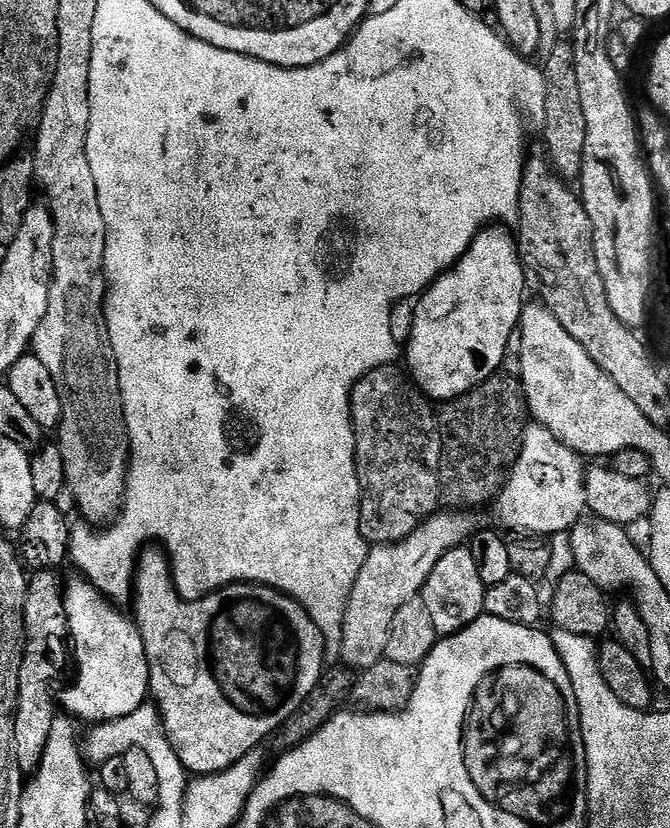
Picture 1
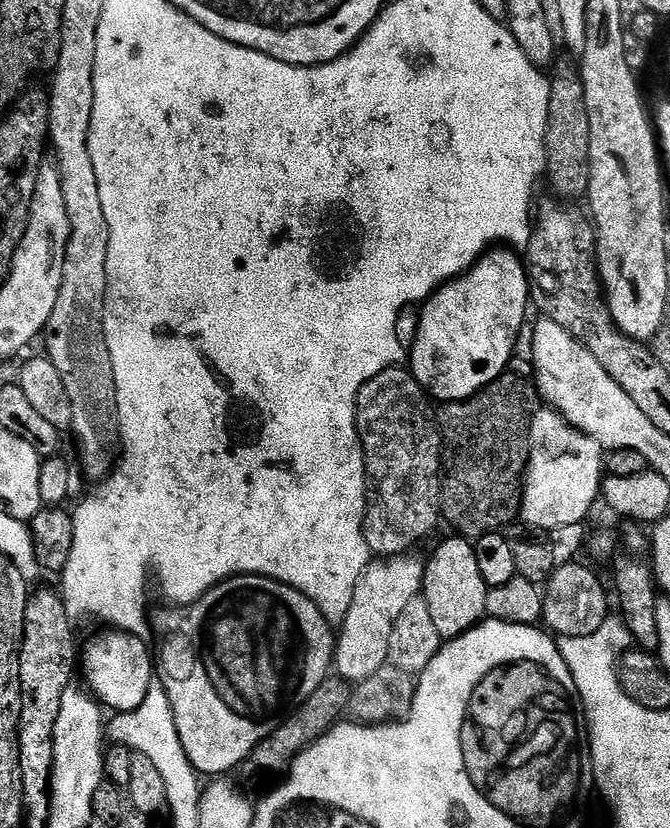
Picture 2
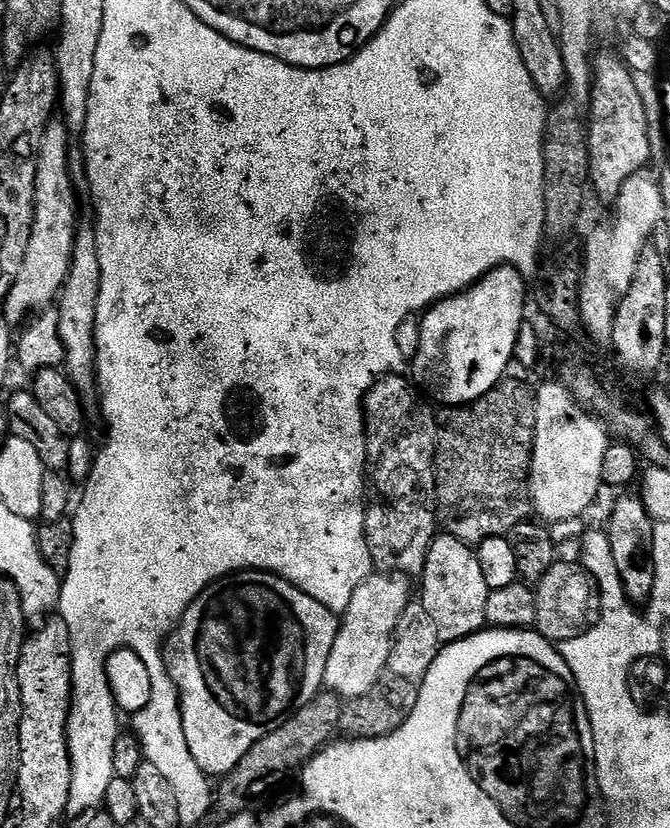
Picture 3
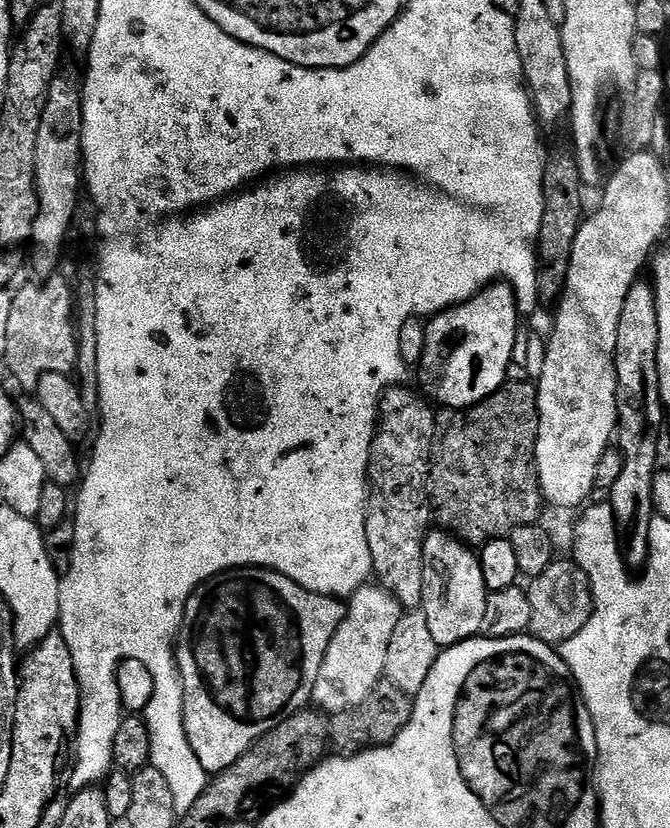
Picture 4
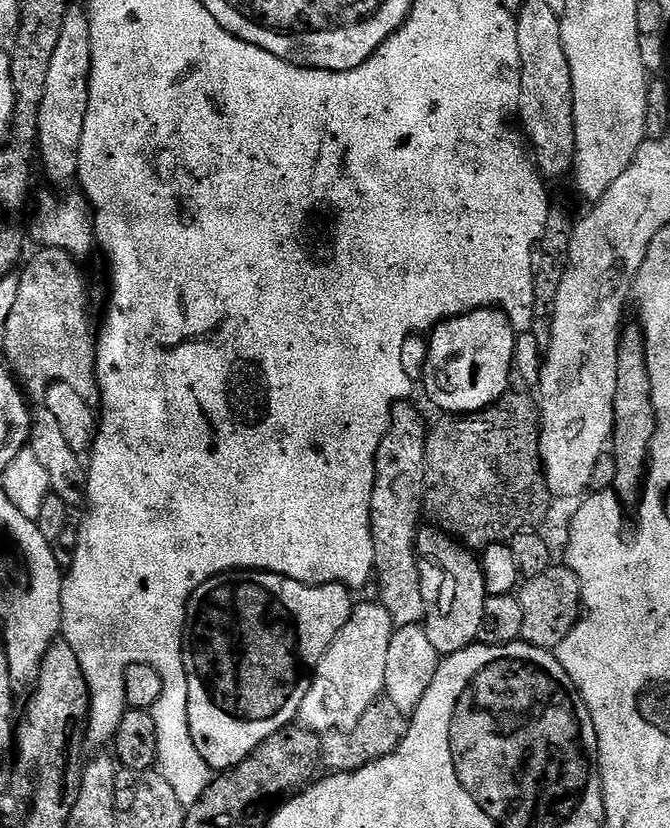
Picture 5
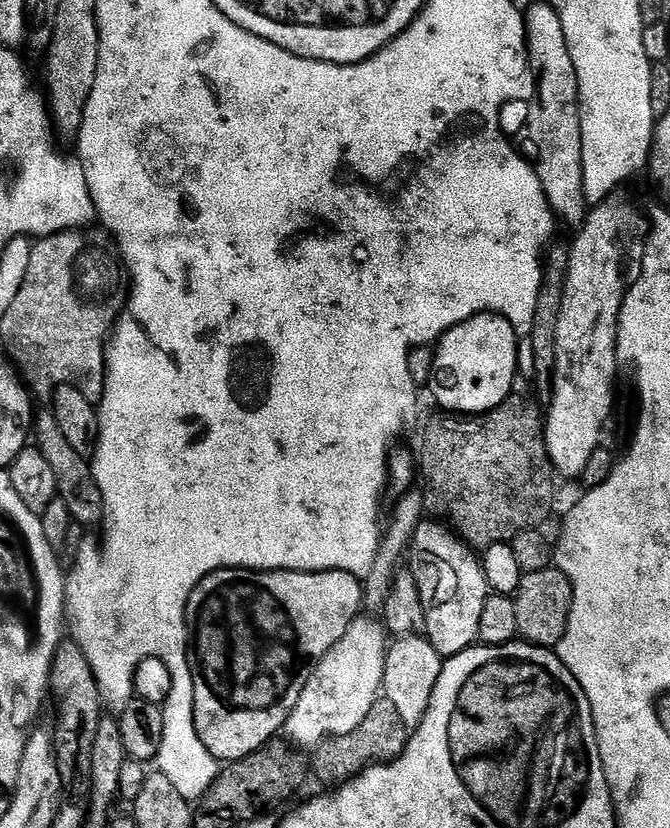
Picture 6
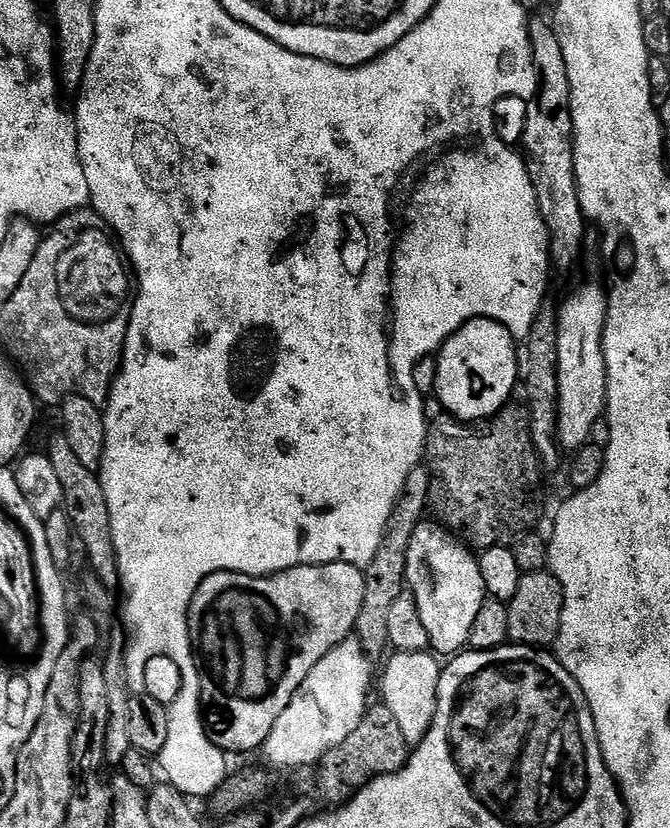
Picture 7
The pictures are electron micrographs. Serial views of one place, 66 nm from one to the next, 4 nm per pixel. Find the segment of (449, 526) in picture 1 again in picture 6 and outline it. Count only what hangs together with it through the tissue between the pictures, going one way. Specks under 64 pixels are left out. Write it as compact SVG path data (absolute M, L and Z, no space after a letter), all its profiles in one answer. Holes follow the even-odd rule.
M361 614L356 617L350 630L346 630L346 634L342 634L342 638L338 638L336 645L321 658L312 672L312 677L306 682L298 706L294 706L286 725L286 733L288 732L289 736L287 739L293 745L304 750L312 747L315 749L337 736L350 734L350 730L358 730L358 726L362 726L362 718L366 718L366 714L370 714L376 701L381 699L384 687L384 663L390 636L379 619L371 620L367 615Z

